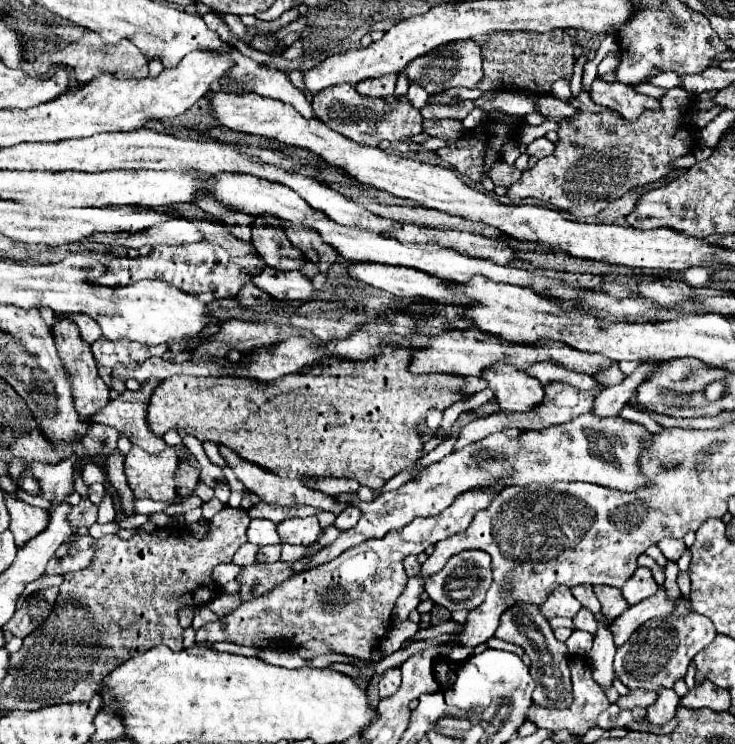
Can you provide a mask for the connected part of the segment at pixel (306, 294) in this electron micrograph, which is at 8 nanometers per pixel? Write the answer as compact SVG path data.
M265 267L261 275L253 279L257 287L269 293L273 299L291 299L291 301L309 301L317 295L311 279L301 271L277 271L273 267Z

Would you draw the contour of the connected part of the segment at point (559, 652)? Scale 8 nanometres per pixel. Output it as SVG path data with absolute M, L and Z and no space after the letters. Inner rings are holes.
M513 605L513 609L507 609L501 615L501 623L495 635L507 643L521 645L525 653L531 657L529 669L537 685L533 691L535 705L541 705L545 709L567 709L573 703L573 689L569 677L569 651L565 643L555 639L553 629L549 627L547 619L541 615L541 609L537 605Z

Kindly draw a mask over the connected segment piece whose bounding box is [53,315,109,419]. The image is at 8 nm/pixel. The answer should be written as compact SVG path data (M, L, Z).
M55 315L53 321L53 335L55 335L55 343L57 343L57 351L63 359L63 365L71 377L71 389L73 389L73 397L75 397L75 407L79 411L81 417L91 419L91 415L99 409L105 407L105 403L109 401L109 391L107 385L103 383L103 379L97 373L97 363L91 355L91 345L85 343L79 335L79 327L75 325L75 321L71 321L69 317L63 315Z

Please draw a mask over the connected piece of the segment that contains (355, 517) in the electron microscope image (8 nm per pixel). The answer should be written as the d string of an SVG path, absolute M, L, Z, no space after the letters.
M351 505L351 507L347 507L341 515L337 515L337 519L335 519L335 527L337 529L341 529L341 531L347 531L347 529L351 529L357 521L359 521L359 517L361 517L361 511L359 509L355 509L355 505Z

